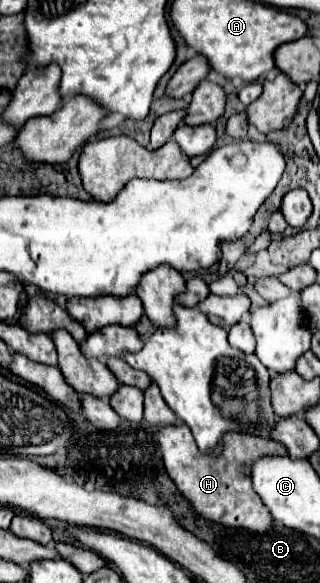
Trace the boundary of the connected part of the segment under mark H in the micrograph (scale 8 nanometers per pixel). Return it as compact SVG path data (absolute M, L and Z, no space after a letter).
M186 423L160 427L156 439L160 445L162 461L168 475L176 483L178 491L194 505L194 509L200 515L204 515L210 521L222 523L226 527L242 527L242 529L260 531L260 533L270 529L272 517L270 517L270 511L264 507L262 499L258 497L258 493L252 489L250 465L262 455L284 455L286 447L266 437L228 431L224 433L222 453L216 457L208 457L206 453L196 449L194 437L192 433L188 433Z

